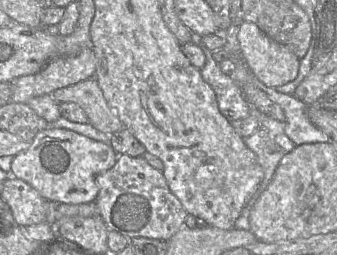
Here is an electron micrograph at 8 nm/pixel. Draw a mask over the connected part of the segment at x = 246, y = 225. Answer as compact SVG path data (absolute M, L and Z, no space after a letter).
M252 105L250 116L256 117L259 128L254 134L244 138L244 143L256 154L264 177L235 221L234 227L242 230L250 230L249 215L252 205L271 182L280 160L295 148L295 144L285 134L284 123L268 117Z

